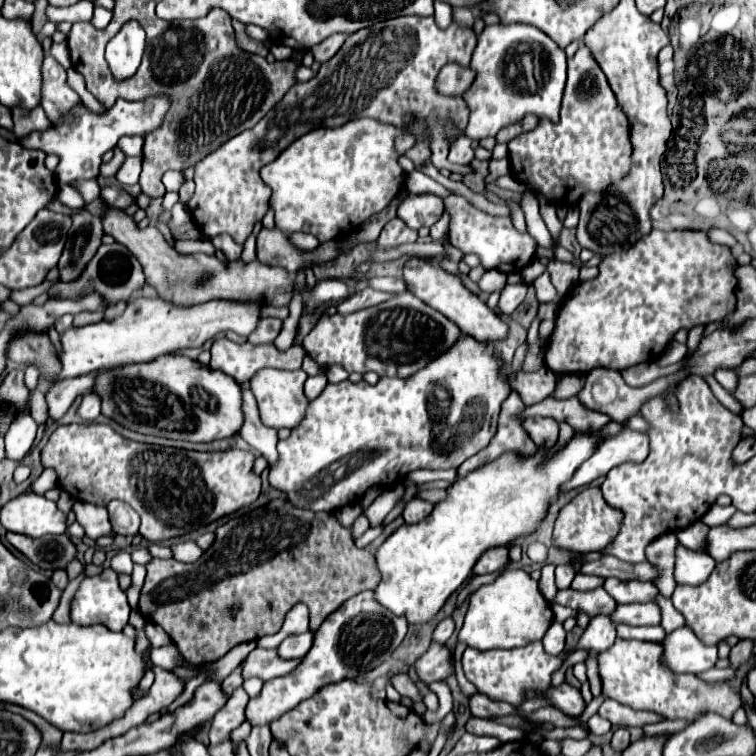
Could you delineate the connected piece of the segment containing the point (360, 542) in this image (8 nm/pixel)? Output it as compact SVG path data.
M370 527L360 538L355 541L358 548L365 548L381 534L381 527Z

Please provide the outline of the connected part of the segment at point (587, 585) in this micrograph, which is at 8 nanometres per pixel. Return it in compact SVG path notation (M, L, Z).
M577 575L573 579L573 585L571 587L575 591L589 591L589 589L599 587L599 585L603 585L603 579L601 577L595 577L595 575Z

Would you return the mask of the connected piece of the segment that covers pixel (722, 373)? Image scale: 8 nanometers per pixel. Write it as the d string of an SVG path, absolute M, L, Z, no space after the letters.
M717 369L717 373L713 373L715 379L727 389L727 391L733 391L735 385L737 385L737 373L733 369Z

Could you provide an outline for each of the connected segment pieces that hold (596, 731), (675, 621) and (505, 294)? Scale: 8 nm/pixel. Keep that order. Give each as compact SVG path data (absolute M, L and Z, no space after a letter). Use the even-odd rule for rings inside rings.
M593 715L593 717L587 721L587 725L589 725L589 729L591 729L593 735L605 735L605 733L611 731L611 723L609 723L607 719L599 717L599 715Z
M659 593L659 595L655 597L655 603L657 603L659 609L661 609L661 627L663 627L667 633L673 633L675 629L679 629L679 627L685 625L683 615L673 607L671 599L667 599L667 597L663 597L663 595Z
M507 283L505 289L501 291L499 309L501 309L503 313L513 313L513 311L521 305L521 301L525 299L527 289L529 289L527 283L517 283L517 285L509 285L509 283Z

